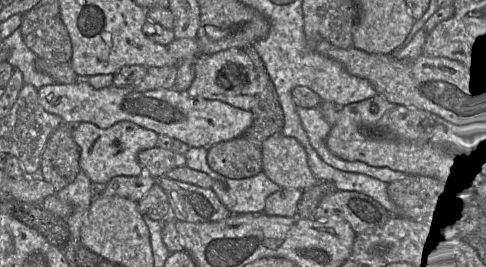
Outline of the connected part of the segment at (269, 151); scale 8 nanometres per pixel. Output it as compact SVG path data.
M274 134L261 149L262 170L281 188L306 190L319 182L309 168L304 147L295 138Z

